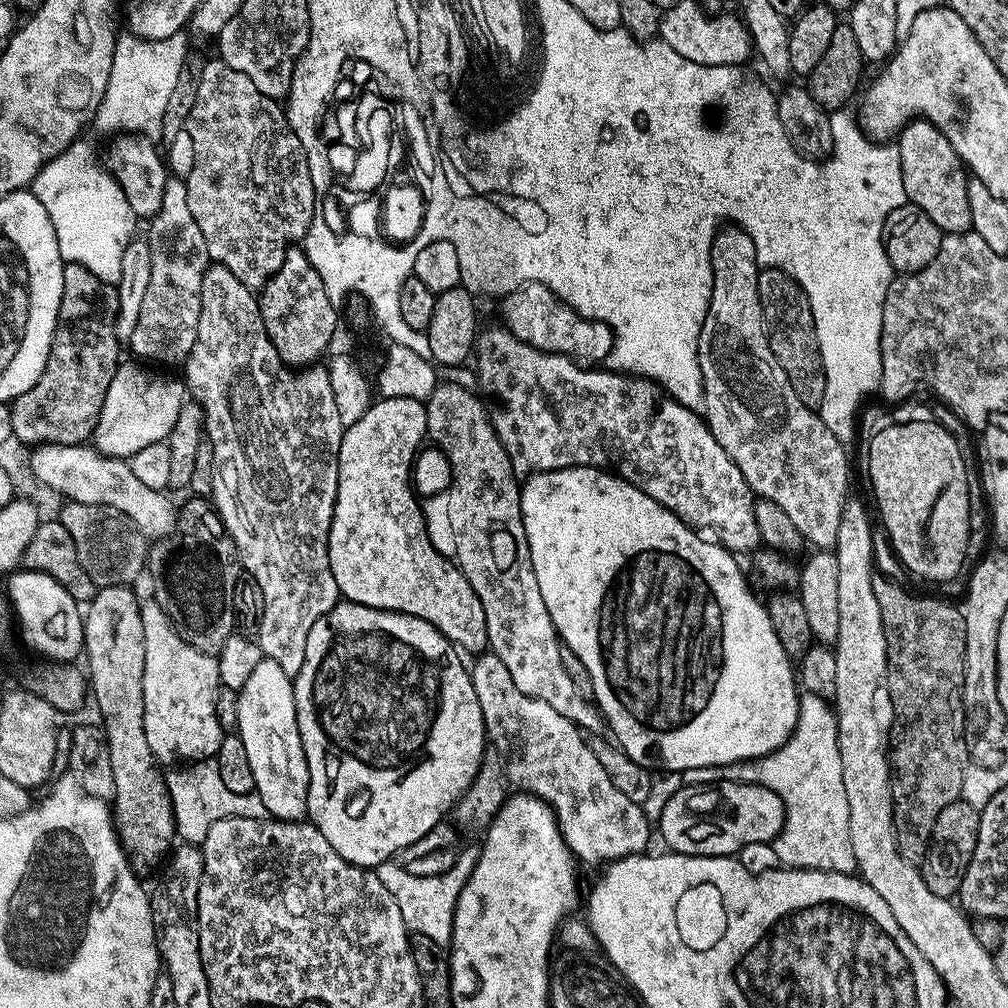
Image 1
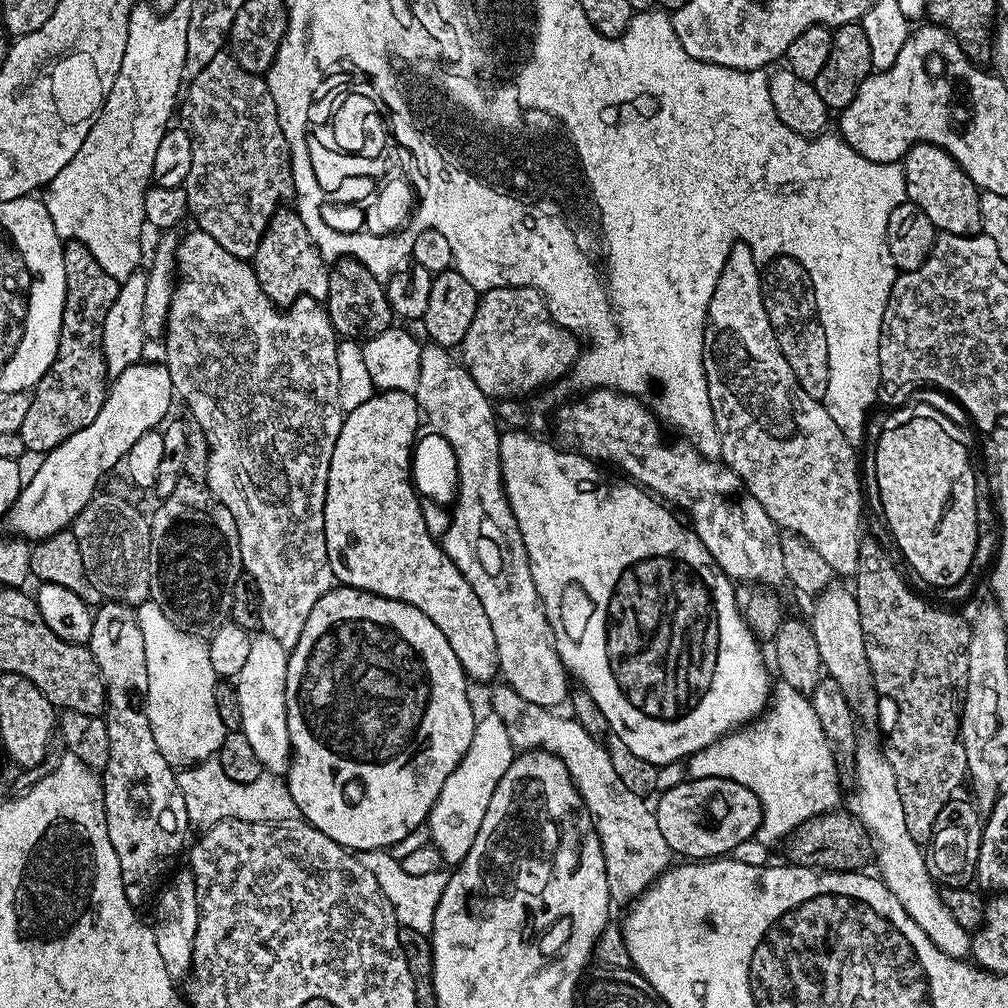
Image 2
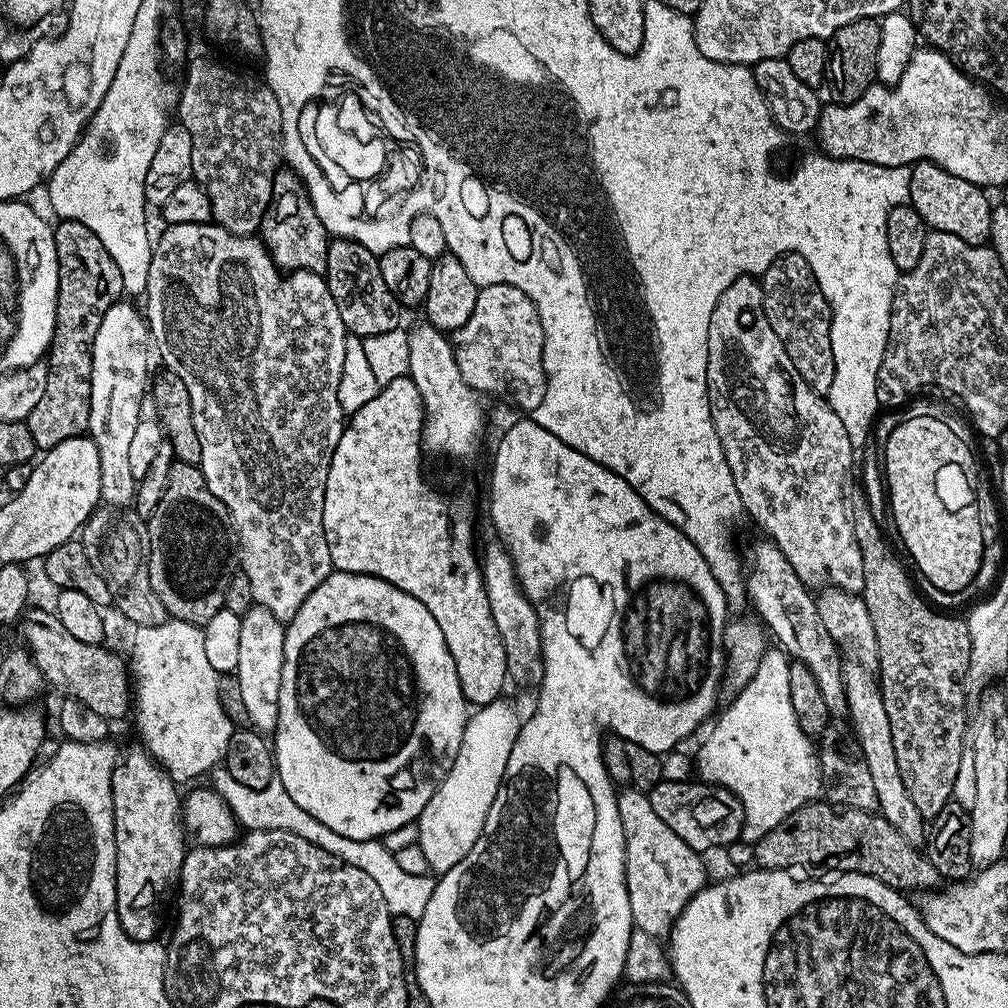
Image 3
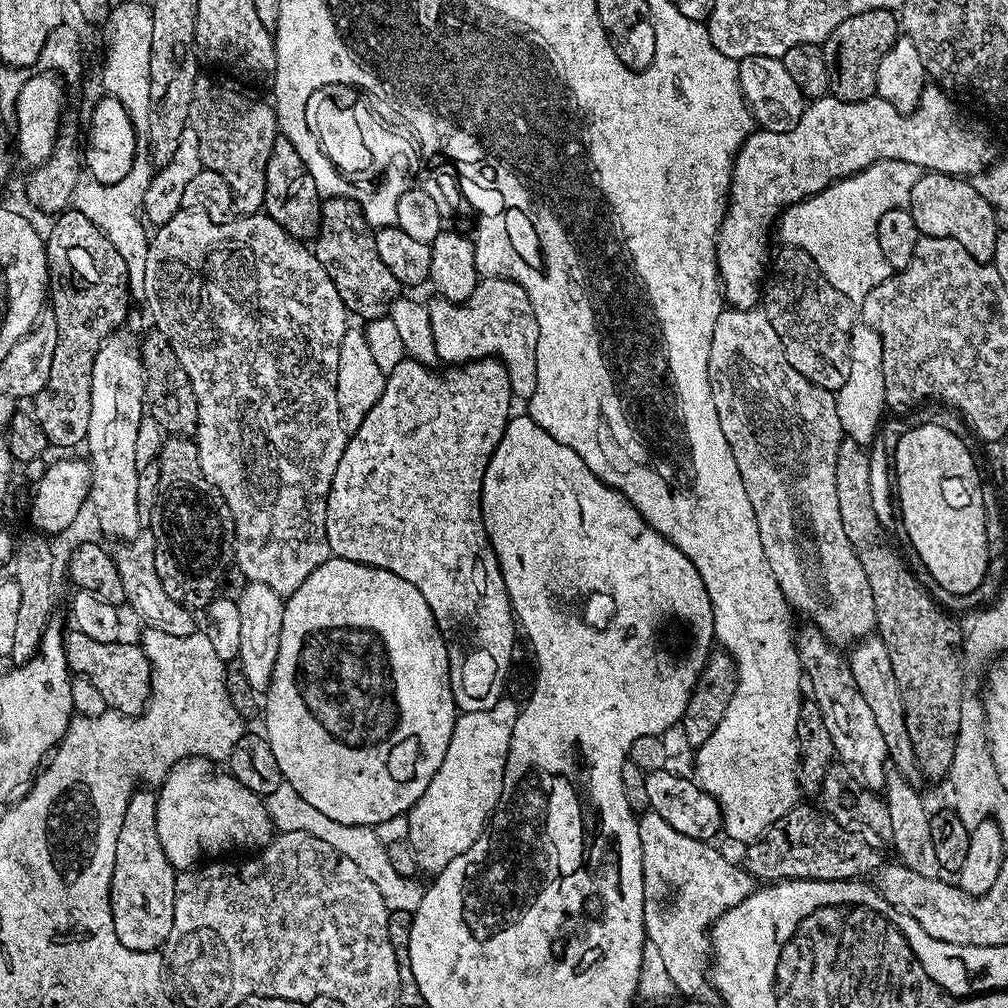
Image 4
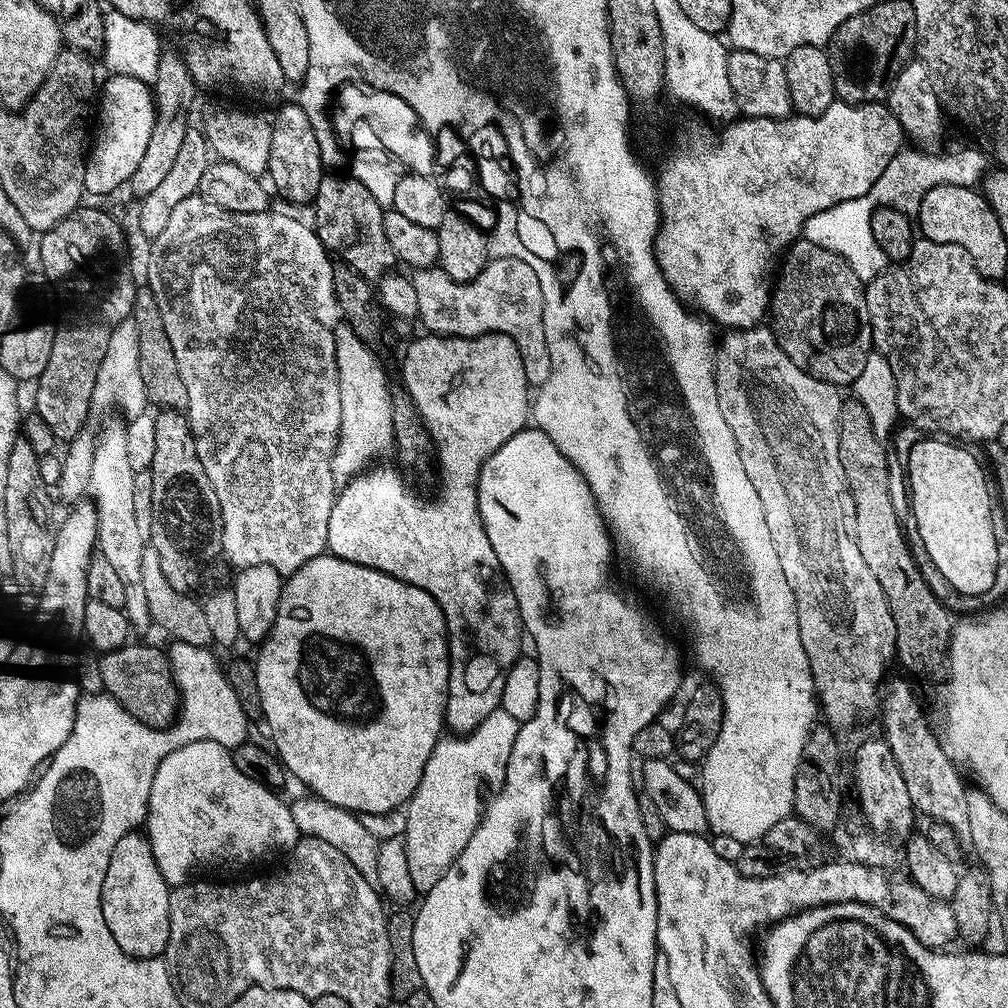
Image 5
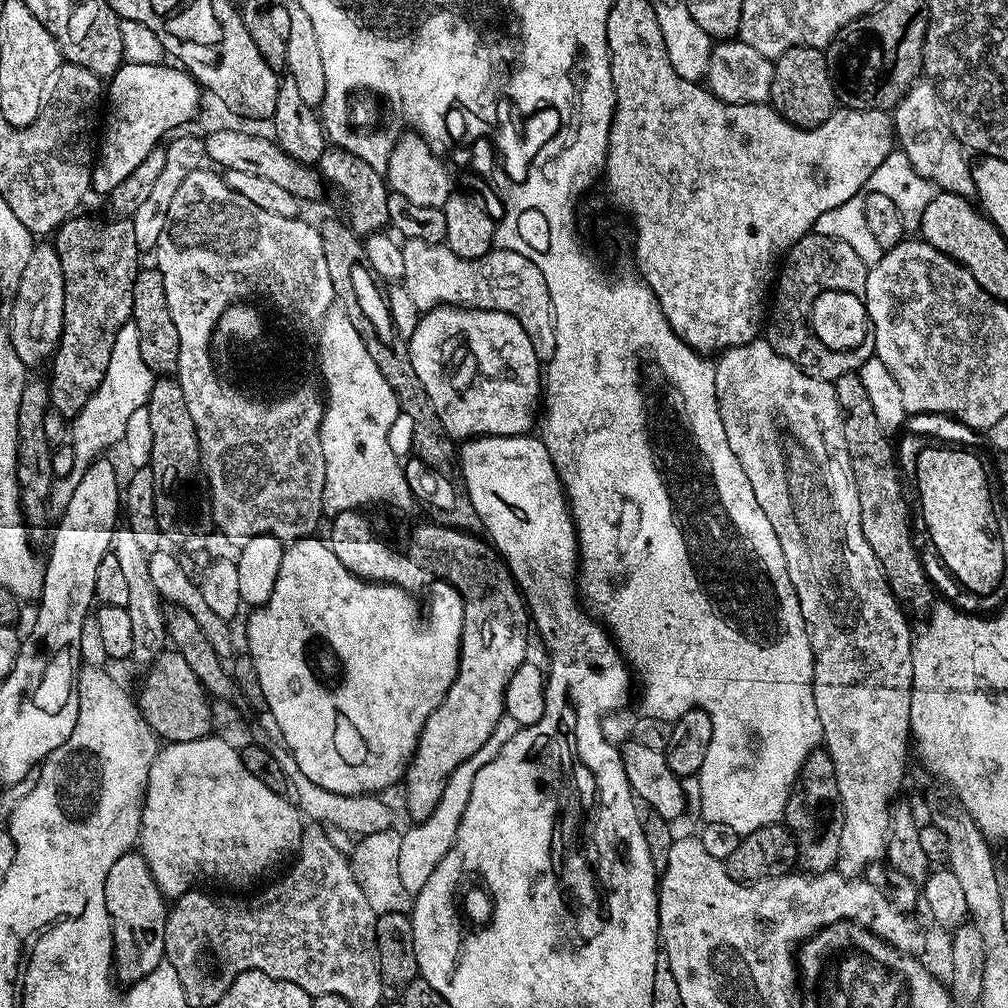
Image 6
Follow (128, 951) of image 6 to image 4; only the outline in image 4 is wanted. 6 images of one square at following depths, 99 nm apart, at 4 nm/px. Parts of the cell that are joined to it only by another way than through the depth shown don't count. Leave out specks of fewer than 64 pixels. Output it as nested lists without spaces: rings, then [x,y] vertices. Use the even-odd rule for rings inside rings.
[[[137,790],[130,798],[126,818],[122,818],[122,830],[118,830],[110,902],[118,942],[130,950],[155,952],[163,949],[170,938],[170,926],[174,926],[174,890],[178,872],[166,858],[158,838],[156,792],[144,791]]]

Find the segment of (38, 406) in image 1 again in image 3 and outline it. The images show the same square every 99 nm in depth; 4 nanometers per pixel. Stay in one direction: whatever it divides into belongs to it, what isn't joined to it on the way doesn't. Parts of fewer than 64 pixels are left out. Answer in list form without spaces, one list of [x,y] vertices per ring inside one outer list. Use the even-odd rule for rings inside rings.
[[[60,220],[54,228],[58,254],[58,298],[56,299],[56,329],[52,347],[46,353],[48,377],[46,391],[38,406],[30,410],[26,421],[34,434],[37,449],[47,450],[88,431],[91,392],[91,350],[98,326],[106,310],[125,295],[122,274],[110,258],[106,246],[82,222]]]

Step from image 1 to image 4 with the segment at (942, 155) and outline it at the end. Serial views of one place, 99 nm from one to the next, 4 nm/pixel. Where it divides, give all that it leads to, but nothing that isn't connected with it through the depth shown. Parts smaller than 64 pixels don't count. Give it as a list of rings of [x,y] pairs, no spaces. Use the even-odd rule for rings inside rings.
[[[925,171],[914,182],[914,190],[910,194],[907,207],[921,236],[937,236],[938,238],[954,238],[978,262],[990,264],[994,258],[994,242],[998,225],[998,213],[986,198],[982,198],[968,178],[951,176],[945,172]]]

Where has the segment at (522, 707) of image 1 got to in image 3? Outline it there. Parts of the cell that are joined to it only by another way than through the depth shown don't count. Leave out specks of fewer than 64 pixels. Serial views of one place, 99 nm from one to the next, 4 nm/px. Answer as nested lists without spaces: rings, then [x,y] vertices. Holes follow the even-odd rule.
[[[621,791],[617,795],[616,805],[624,835],[624,849],[626,850],[624,873],[626,874],[626,890],[630,894],[632,923],[635,927],[648,931],[654,937],[667,937],[684,907],[709,883],[710,877],[704,869],[705,857],[690,846],[686,846],[686,842],[682,842],[682,838],[678,838],[678,834],[674,834],[674,830],[670,830],[670,826],[666,826],[666,822],[662,822],[658,814],[654,814],[654,806],[648,801],[643,791]]]

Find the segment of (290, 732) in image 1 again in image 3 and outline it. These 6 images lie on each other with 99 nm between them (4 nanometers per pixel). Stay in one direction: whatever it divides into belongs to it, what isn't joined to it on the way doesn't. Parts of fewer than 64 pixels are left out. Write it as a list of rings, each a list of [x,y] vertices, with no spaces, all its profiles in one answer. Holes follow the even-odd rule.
[[[254,606],[245,616],[240,617],[242,622],[242,638],[238,645],[238,666],[234,675],[238,678],[238,686],[242,686],[242,699],[246,706],[248,724],[261,734],[272,734],[276,731],[278,722],[278,694],[282,686],[282,658],[284,657],[284,630],[285,625],[270,610]]]

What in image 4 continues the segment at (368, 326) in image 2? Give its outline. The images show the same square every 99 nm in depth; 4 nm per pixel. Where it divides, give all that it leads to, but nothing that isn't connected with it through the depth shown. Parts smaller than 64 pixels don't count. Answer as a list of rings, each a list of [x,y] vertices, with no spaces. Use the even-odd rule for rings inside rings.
[[[327,197],[321,203],[320,228],[313,252],[334,282],[345,309],[364,322],[387,315],[402,285],[378,256],[375,231],[360,204],[348,197]]]

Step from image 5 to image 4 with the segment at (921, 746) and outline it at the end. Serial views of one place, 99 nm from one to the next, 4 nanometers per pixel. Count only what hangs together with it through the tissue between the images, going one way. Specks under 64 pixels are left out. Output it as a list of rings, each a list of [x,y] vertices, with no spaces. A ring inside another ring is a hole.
[[[860,642],[851,649],[853,652],[852,656],[850,655],[850,663],[854,682],[858,682],[858,690],[862,690],[862,698],[866,698],[878,730],[882,730],[888,759],[894,765],[895,771],[902,772],[909,778],[915,777],[918,772],[916,755],[914,746],[910,742],[910,730],[906,730],[906,710],[902,702],[902,694],[898,690],[898,682],[894,678],[894,666],[890,666],[890,654],[884,644],[868,643],[872,642]]]

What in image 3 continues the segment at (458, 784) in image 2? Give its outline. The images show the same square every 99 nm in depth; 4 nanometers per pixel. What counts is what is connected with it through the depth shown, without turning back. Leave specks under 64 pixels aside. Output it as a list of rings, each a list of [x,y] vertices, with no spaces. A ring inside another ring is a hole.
[[[501,698],[489,704],[479,705],[469,715],[466,722],[466,730],[462,734],[462,746],[458,746],[458,754],[450,766],[450,770],[444,773],[440,785],[434,790],[430,802],[422,810],[419,820],[415,821],[418,828],[417,844],[426,854],[431,871],[443,874],[454,870],[470,850],[474,850],[474,842],[482,834],[482,826],[486,826],[486,814],[490,814],[490,806],[494,806],[494,798],[498,794],[498,786],[506,774],[506,762],[510,762],[510,750],[514,750],[514,742],[520,733],[522,716],[516,713],[516,708],[507,698]]]

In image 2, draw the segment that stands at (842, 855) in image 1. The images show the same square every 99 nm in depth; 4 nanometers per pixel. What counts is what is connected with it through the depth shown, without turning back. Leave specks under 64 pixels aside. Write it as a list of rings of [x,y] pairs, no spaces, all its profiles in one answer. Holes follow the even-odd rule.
[[[777,683],[770,696],[766,711],[759,718],[731,731],[728,735],[706,746],[700,752],[688,757],[687,775],[693,780],[702,778],[726,778],[746,786],[746,790],[754,790],[758,802],[762,806],[762,822],[755,834],[755,839],[764,844],[775,846],[776,843],[787,841],[788,837],[803,826],[807,820],[814,820],[841,807],[840,783],[842,777],[836,766],[831,743],[827,741],[825,731],[815,714],[811,699],[791,688],[789,684]]]

